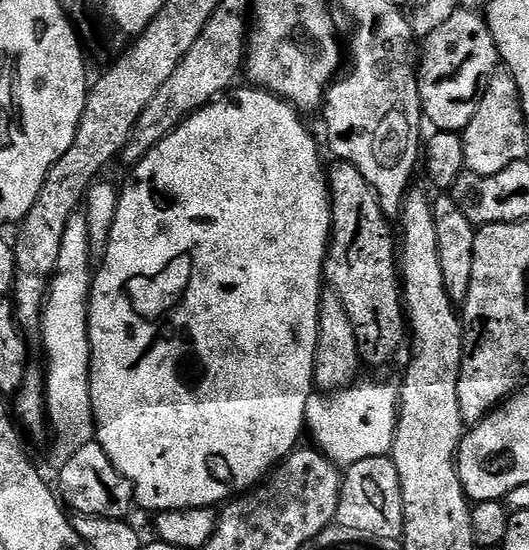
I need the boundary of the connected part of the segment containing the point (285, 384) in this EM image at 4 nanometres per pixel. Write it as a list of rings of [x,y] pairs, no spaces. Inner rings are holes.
[[[260,87],[248,88],[234,88],[224,99],[192,113],[128,170],[129,178],[119,189],[119,207],[109,242],[100,258],[101,270],[96,270],[89,294],[89,342],[93,348],[89,386],[95,440],[107,451],[111,463],[132,483],[136,504],[150,509],[153,515],[170,513],[173,509],[217,507],[254,488],[298,448],[300,441],[297,440],[307,429],[305,412],[315,392],[313,368],[319,303],[329,238],[333,235],[327,169],[324,164],[321,166],[321,149],[312,131],[301,122],[302,114],[283,97],[276,97]]]

